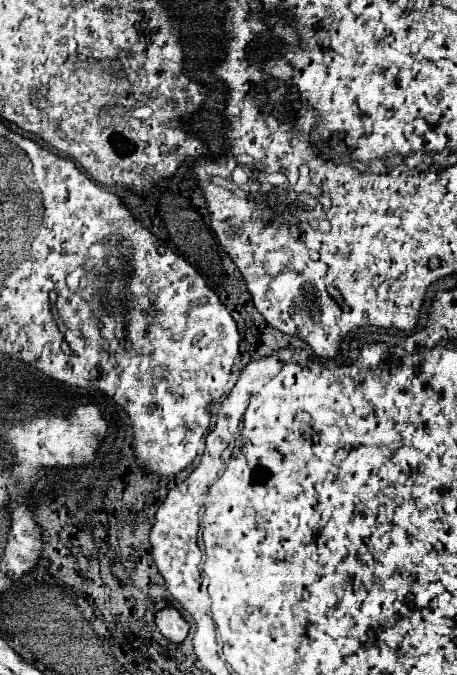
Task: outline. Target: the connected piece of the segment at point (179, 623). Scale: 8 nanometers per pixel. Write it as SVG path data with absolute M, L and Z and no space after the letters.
M165 607L155 615L155 623L159 631L171 639L173 643L181 643L189 633L189 623L183 619L183 615L175 607Z

